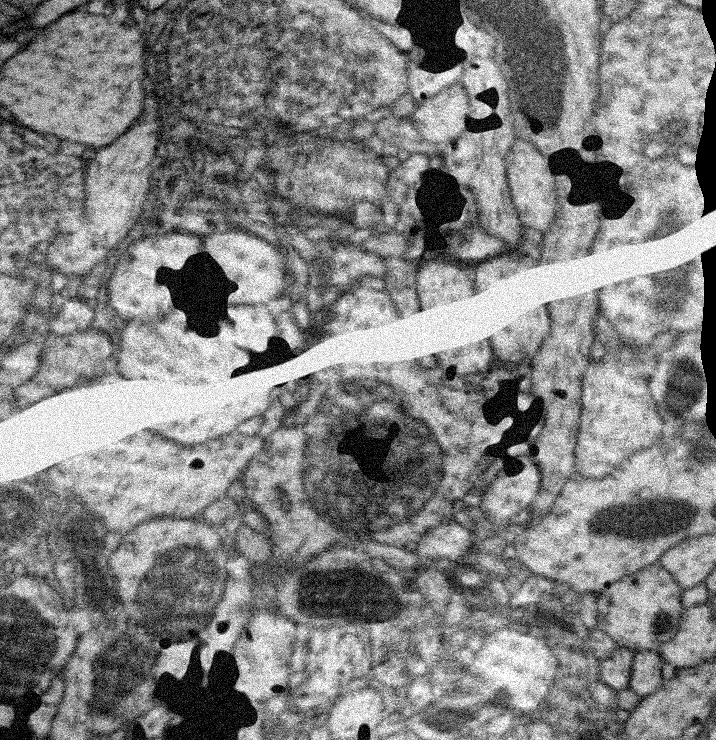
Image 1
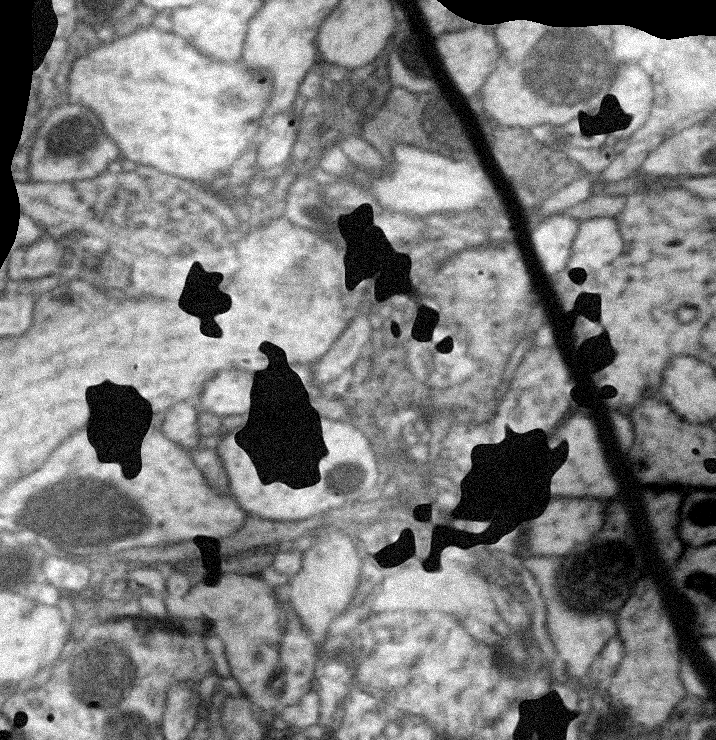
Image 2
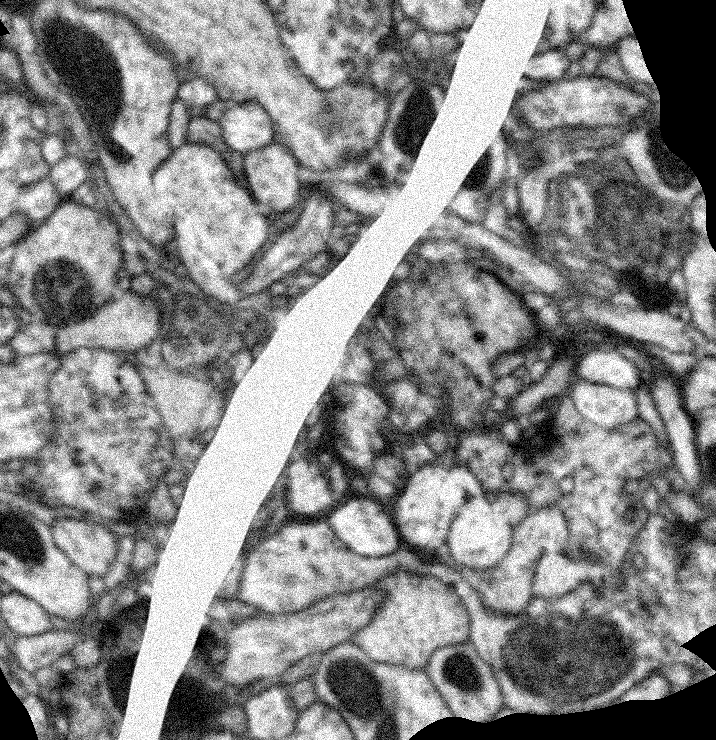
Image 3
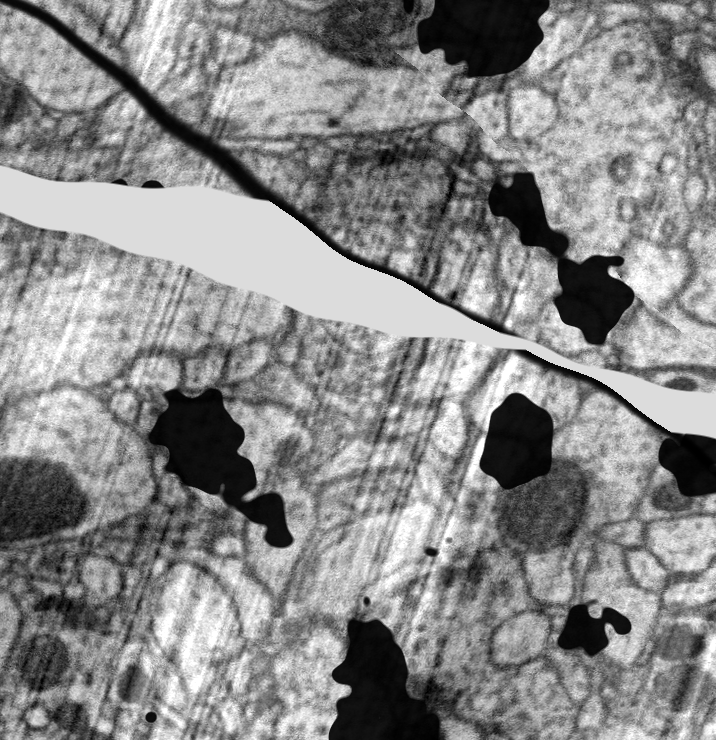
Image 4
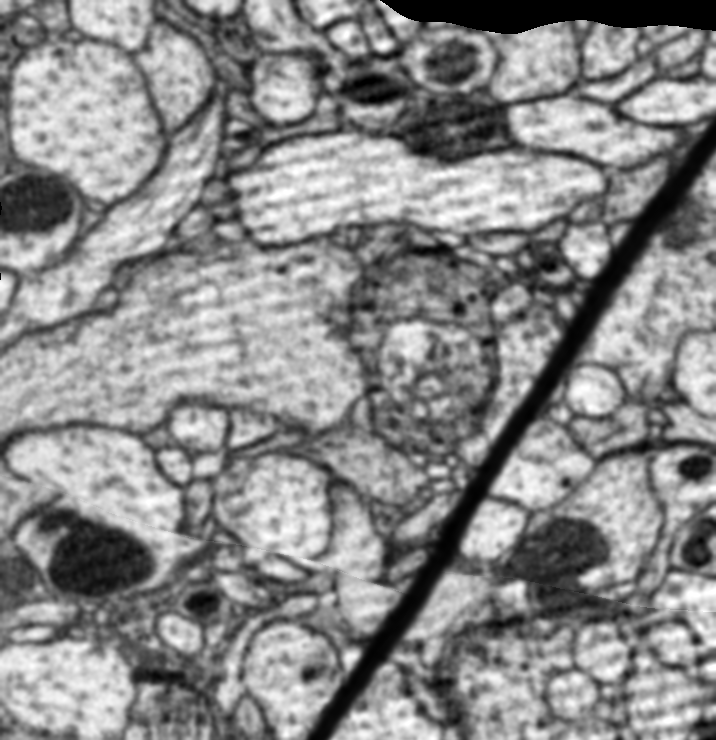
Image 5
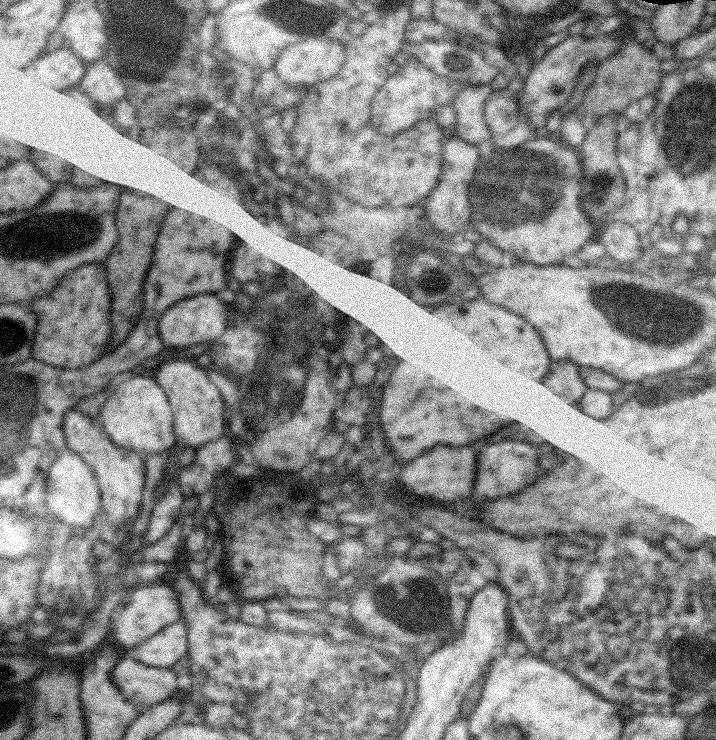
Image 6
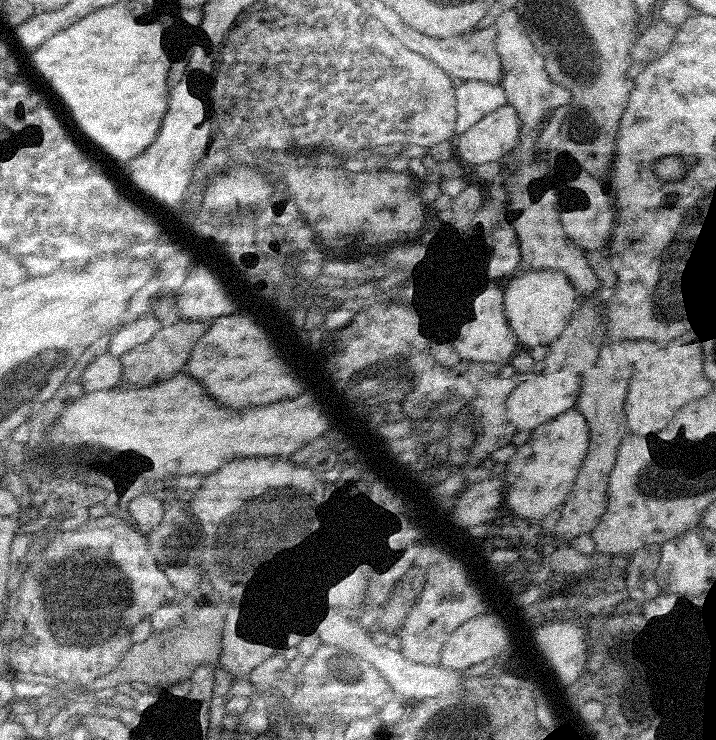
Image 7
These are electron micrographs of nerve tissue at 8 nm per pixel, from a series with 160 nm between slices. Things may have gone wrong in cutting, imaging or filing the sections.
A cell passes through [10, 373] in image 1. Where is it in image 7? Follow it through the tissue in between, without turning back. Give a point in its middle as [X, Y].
[97, 377]

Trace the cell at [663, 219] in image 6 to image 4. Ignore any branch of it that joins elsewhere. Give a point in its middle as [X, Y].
[64, 668]

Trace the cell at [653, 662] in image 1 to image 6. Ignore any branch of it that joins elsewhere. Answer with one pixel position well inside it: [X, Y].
[82, 30]

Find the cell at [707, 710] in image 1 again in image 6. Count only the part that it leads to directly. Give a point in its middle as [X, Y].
[19, 33]

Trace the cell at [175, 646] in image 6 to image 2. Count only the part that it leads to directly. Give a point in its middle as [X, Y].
[546, 249]

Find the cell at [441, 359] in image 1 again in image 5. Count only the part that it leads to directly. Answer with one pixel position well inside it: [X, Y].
[535, 468]

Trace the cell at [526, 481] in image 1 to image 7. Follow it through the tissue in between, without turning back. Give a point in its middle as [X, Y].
[543, 471]

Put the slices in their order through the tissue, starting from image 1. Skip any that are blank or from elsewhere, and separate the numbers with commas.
1, 7, 6, 3, 2, 4, 5

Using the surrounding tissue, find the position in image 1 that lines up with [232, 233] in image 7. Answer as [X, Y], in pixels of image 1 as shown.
[207, 202]

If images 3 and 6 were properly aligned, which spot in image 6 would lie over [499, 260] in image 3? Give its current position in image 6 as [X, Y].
[315, 595]

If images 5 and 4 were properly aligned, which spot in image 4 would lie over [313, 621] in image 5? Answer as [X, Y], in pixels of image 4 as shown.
[218, 574]

